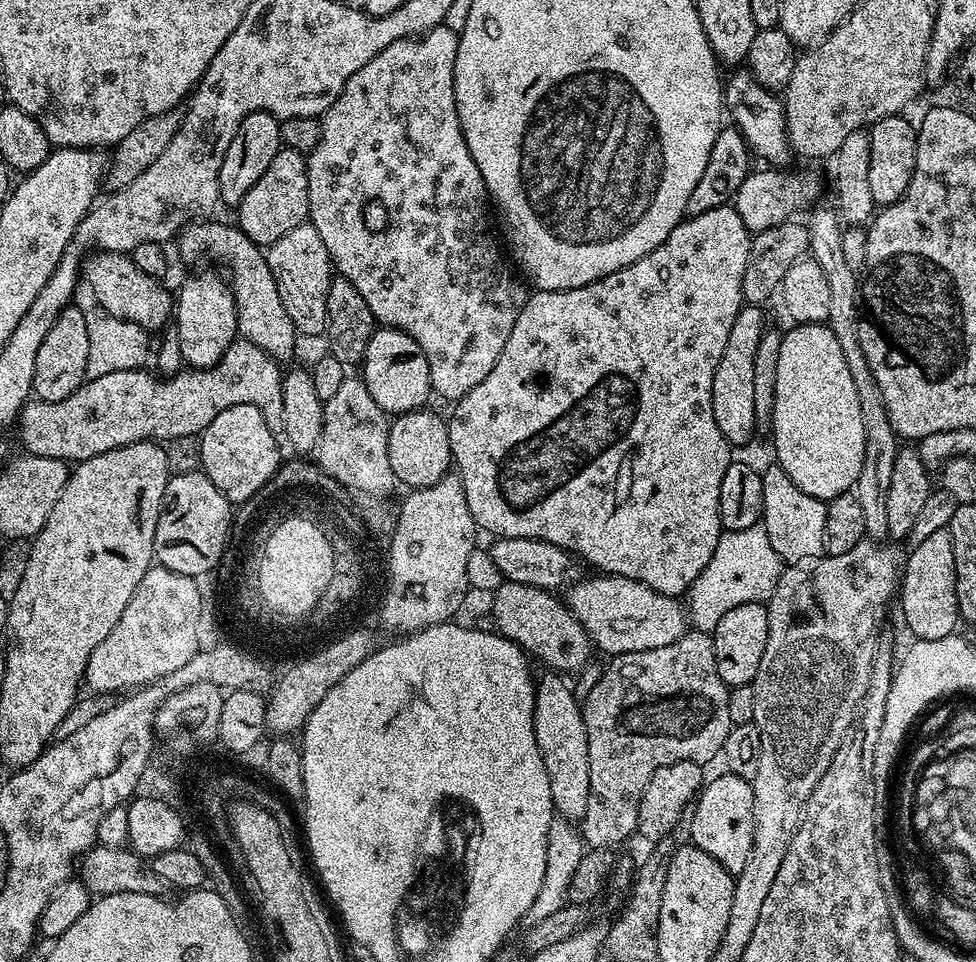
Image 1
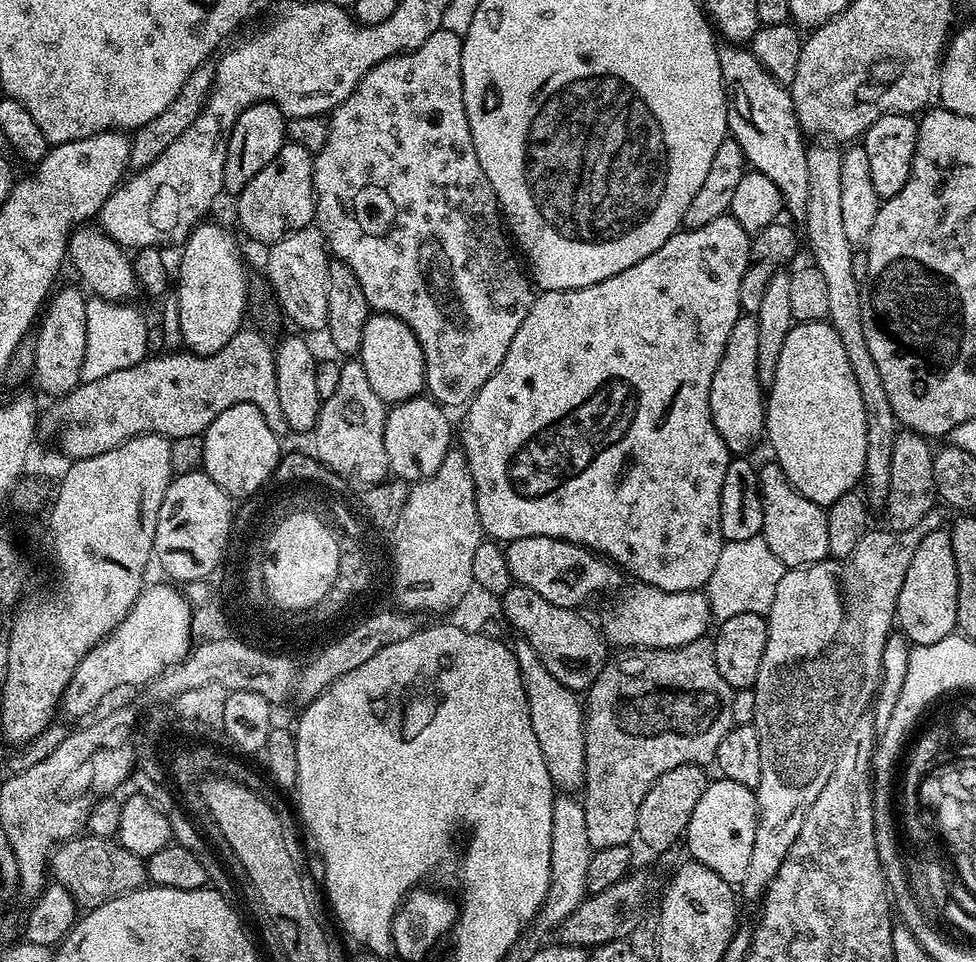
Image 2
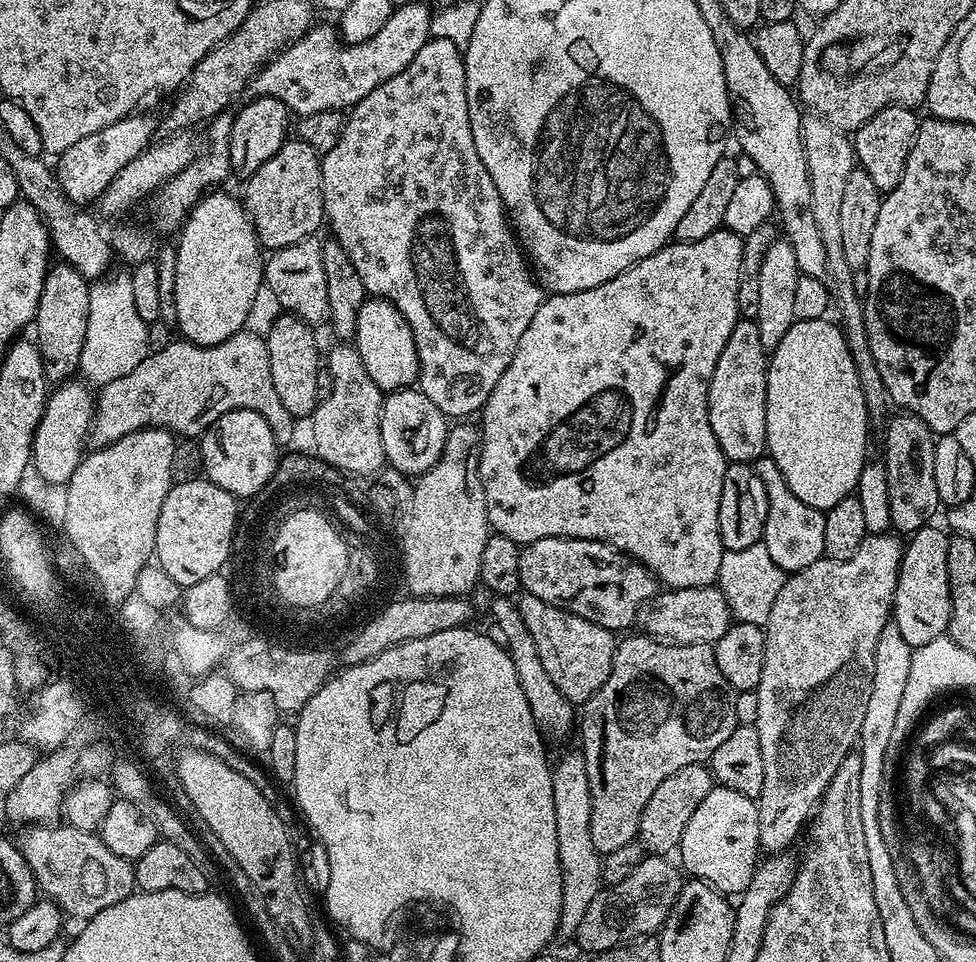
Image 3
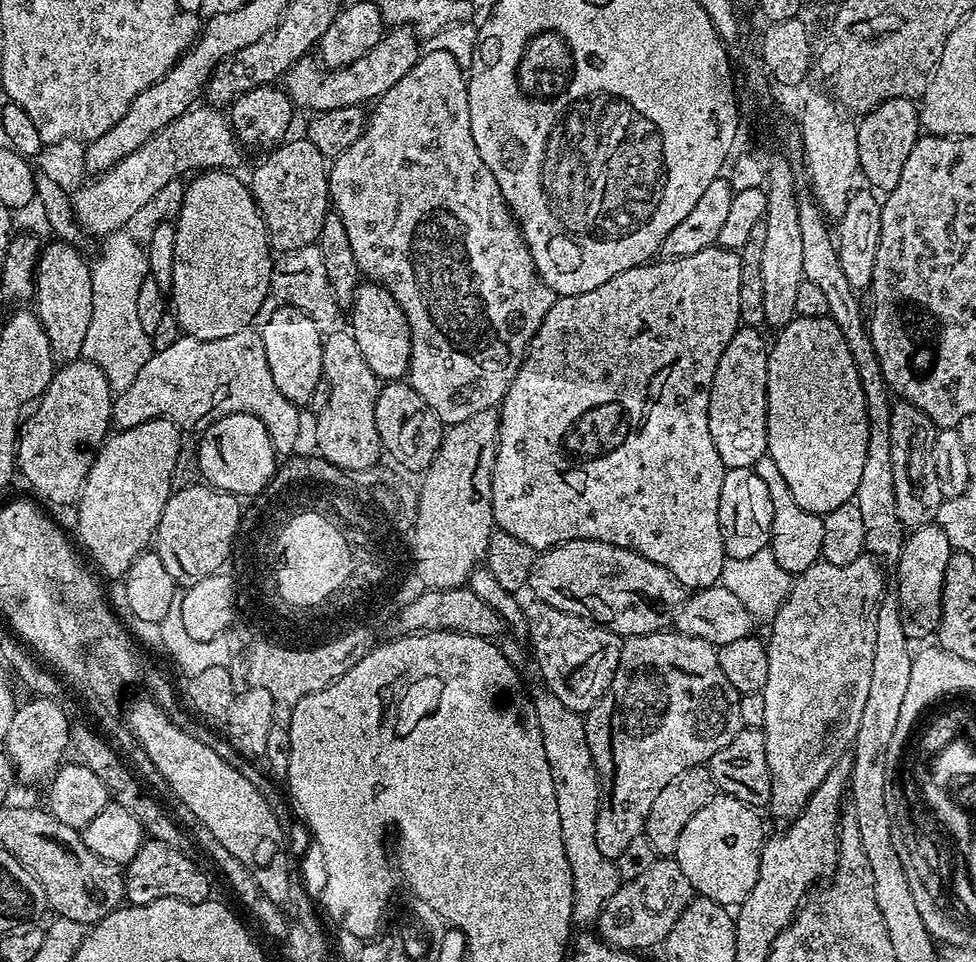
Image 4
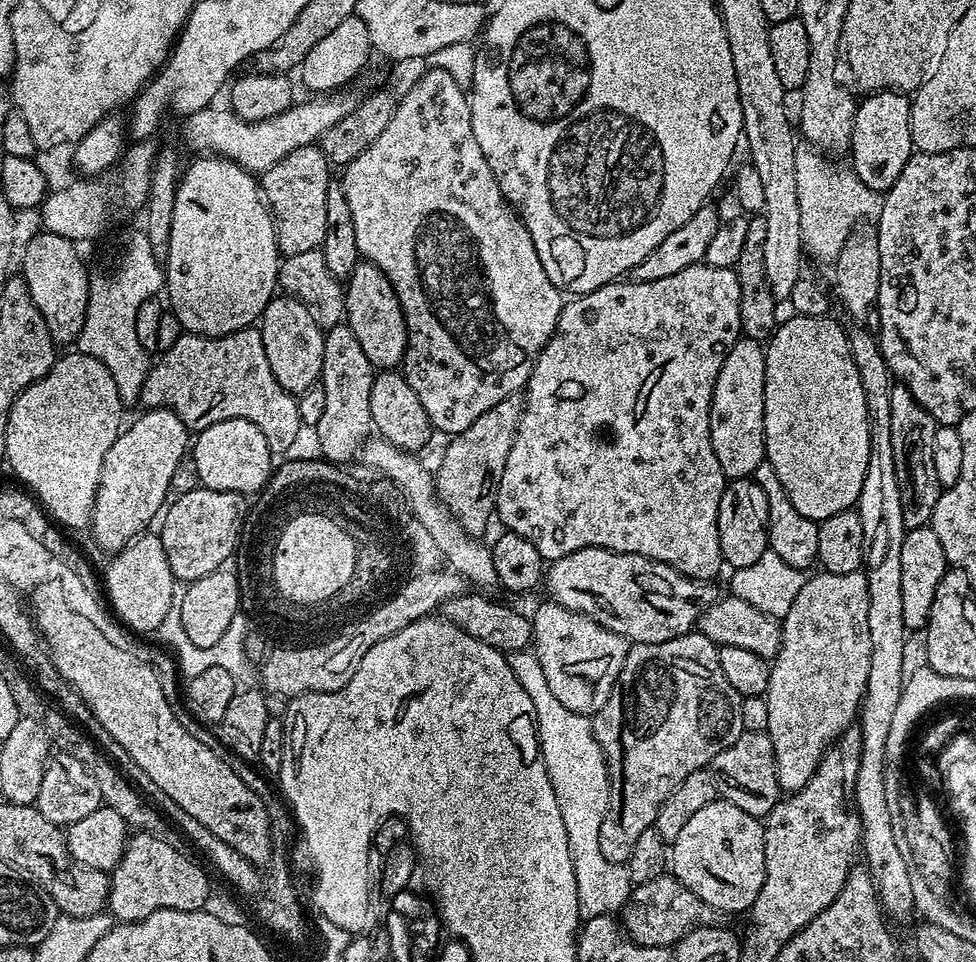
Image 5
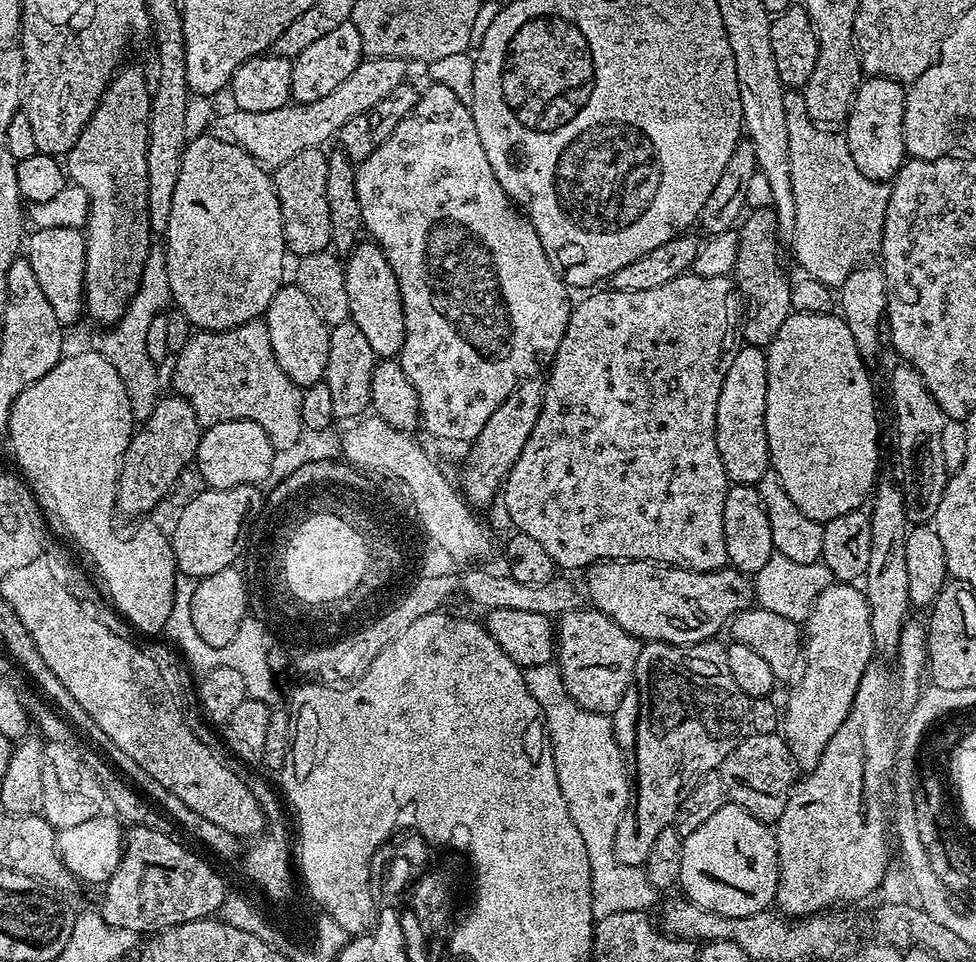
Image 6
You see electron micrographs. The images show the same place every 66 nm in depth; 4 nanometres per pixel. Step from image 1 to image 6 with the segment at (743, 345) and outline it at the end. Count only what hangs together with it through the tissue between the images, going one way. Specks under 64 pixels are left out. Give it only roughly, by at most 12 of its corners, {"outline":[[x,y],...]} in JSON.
{"outline":[[740,346],[716,411],[732,484],[770,471],[768,357]]}

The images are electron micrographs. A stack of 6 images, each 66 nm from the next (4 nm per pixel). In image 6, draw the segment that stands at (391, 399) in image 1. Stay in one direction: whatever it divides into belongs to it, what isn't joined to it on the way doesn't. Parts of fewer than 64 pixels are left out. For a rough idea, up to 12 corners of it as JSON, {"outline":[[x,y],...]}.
{"outline":[[374,242],[346,256],[351,323],[376,357],[404,344],[398,278]]}

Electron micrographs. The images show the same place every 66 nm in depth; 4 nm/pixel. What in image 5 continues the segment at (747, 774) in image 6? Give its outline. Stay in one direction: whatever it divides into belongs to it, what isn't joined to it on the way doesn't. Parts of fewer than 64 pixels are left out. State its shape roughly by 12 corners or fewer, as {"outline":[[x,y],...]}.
{"outline":[[767,732],[713,758],[719,799],[771,816],[782,799]]}

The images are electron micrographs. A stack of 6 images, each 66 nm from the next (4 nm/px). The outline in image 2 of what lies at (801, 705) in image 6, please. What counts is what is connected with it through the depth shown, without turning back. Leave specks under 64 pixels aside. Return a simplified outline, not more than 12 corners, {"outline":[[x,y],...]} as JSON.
{"outline":[[945,523],[789,568],[754,685],[741,897],[786,862],[869,711],[898,590]]}

